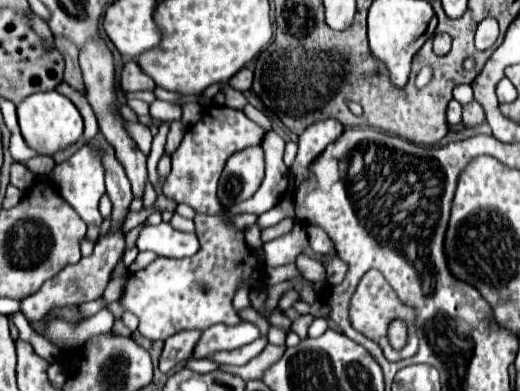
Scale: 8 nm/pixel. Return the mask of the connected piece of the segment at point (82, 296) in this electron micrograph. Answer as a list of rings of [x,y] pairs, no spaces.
[[[123,227],[117,231],[109,231],[105,235],[101,235],[95,243],[95,249],[89,257],[81,257],[79,263],[73,263],[69,267],[65,267],[61,273],[57,273],[53,279],[49,279],[37,293],[25,297],[21,301],[21,311],[29,321],[39,321],[43,319],[53,307],[67,307],[67,305],[81,305],[85,301],[93,301],[99,299],[111,279],[111,273],[115,269],[115,265],[119,263],[119,259],[123,257],[125,251],[125,235],[123,235]]]

